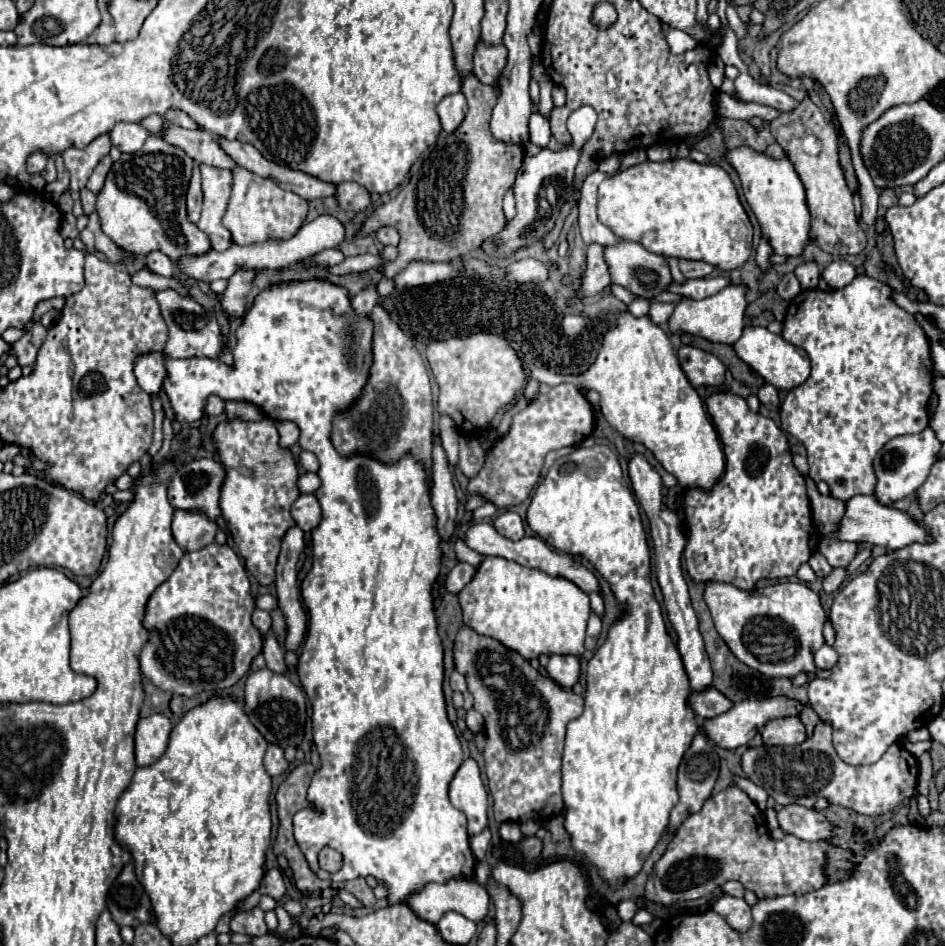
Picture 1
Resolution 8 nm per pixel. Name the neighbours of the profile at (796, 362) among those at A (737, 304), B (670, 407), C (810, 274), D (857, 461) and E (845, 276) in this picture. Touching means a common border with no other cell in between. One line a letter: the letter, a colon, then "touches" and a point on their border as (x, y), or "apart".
A: touches (741, 335)
B: apart
C: apart
D: touches (807, 355)
E: apart

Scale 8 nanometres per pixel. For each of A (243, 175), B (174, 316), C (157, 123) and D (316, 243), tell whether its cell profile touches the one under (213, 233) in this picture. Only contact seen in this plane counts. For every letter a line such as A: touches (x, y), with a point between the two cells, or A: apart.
A: touches (227, 208)
B: apart
C: touches (216, 167)
D: touches (221, 250)

